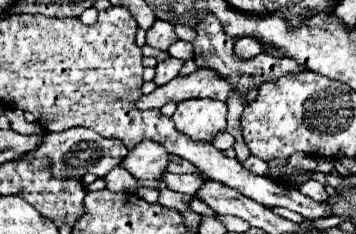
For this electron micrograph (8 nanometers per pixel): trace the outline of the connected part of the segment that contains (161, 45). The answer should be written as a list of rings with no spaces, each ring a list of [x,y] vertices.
[[[156,20],[156,24],[146,32],[146,44],[156,50],[166,52],[176,40],[178,40],[178,36],[174,34],[174,26],[170,26],[170,22]]]

